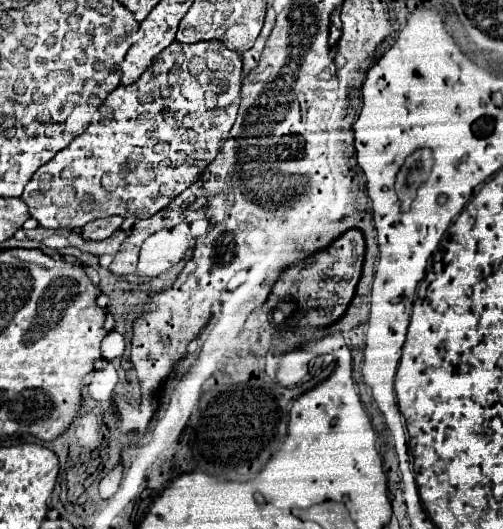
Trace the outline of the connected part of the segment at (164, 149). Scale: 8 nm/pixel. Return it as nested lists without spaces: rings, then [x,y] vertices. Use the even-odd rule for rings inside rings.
[[[174,41],[154,57],[152,65],[136,83],[114,89],[98,109],[98,115],[104,117],[104,125],[100,119],[94,119],[86,133],[78,135],[52,161],[42,165],[26,185],[22,201],[28,205],[30,217],[34,217],[44,229],[68,231],[110,215],[148,219],[196,183],[226,141],[240,105],[242,59],[238,53],[220,49],[222,45],[218,41],[196,45]],[[186,115],[190,115],[190,129],[182,127]]]

